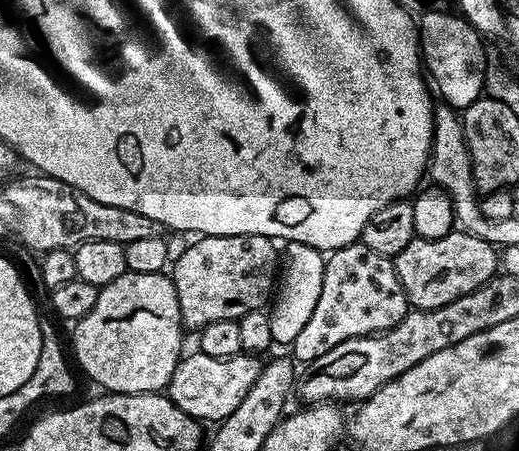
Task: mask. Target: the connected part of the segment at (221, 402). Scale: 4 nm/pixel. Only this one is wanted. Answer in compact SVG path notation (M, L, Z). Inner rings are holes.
M192 352L188 358L187 355L180 357L165 393L190 418L203 424L218 424L234 412L245 396L249 396L249 388L253 388L257 376L264 368L264 363L259 361L256 355L246 352L237 353L231 358L214 358Z

